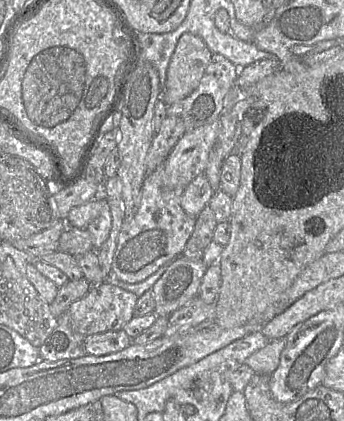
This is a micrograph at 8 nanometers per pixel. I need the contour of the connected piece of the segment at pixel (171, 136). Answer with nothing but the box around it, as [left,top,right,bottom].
[146,116,185,175]

